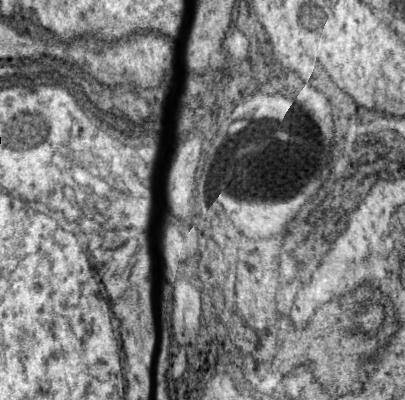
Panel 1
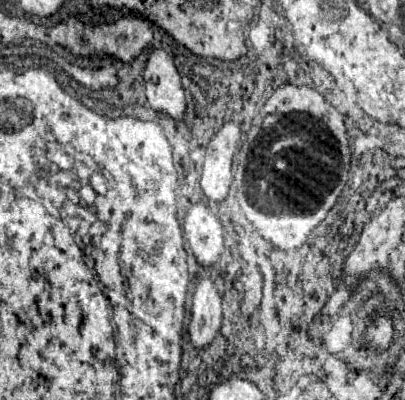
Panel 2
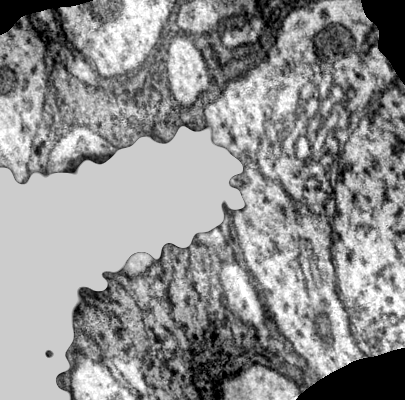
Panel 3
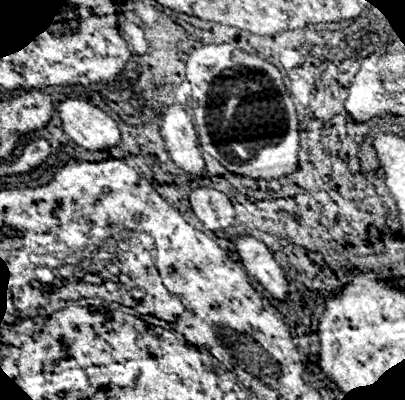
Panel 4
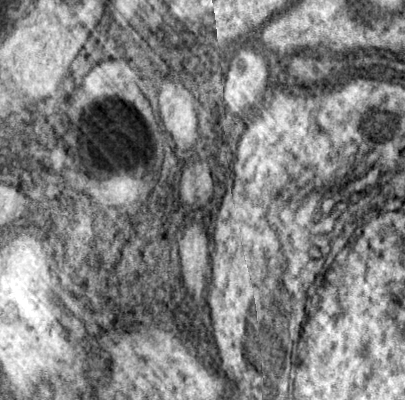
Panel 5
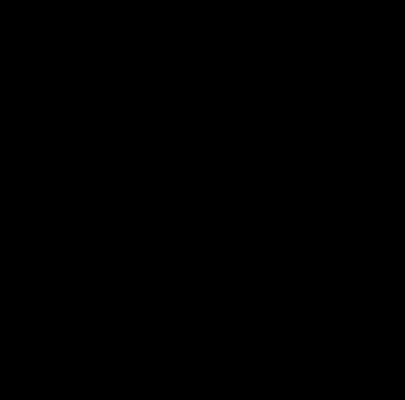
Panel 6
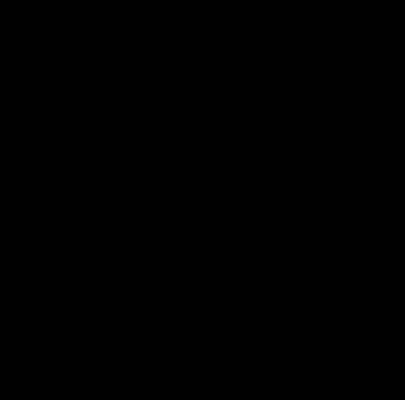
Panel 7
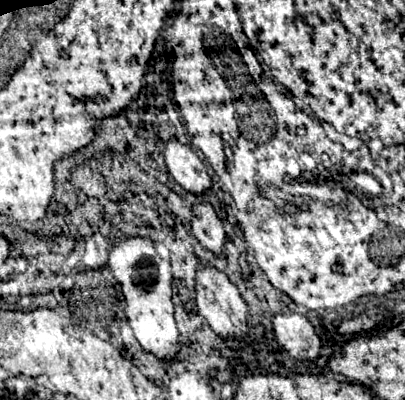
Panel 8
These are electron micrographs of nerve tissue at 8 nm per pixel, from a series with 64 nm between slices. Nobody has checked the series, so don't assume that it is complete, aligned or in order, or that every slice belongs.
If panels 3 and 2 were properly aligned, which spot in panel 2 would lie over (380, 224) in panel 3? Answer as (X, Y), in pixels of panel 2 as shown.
(51, 297)

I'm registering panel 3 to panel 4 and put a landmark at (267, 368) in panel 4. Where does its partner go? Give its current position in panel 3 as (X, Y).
(324, 332)

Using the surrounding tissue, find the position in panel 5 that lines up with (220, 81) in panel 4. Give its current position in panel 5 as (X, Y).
(111, 101)

